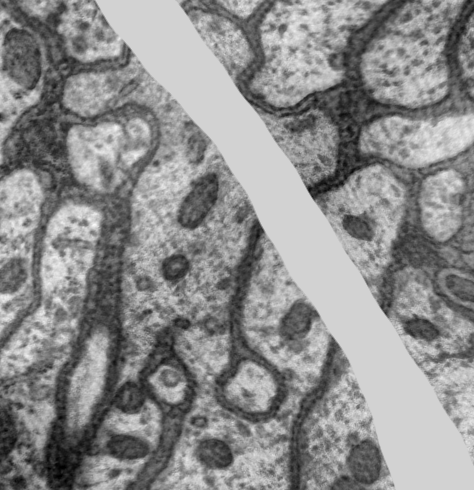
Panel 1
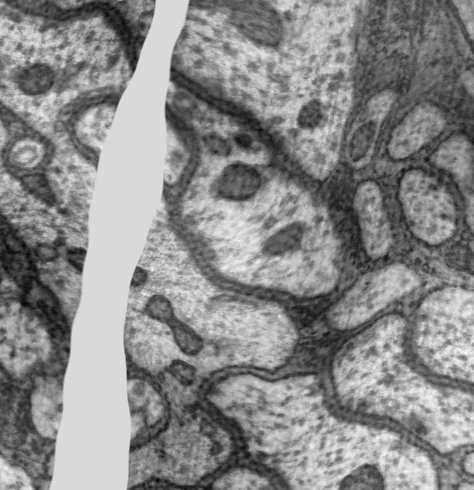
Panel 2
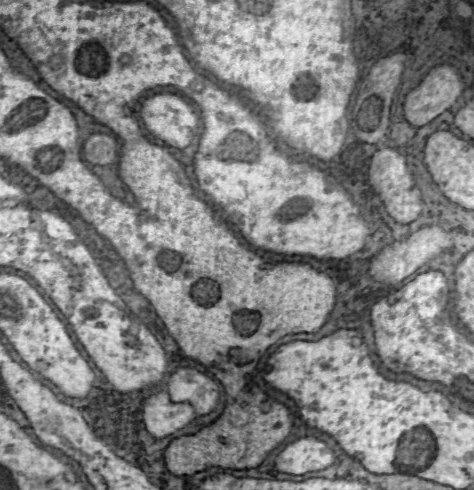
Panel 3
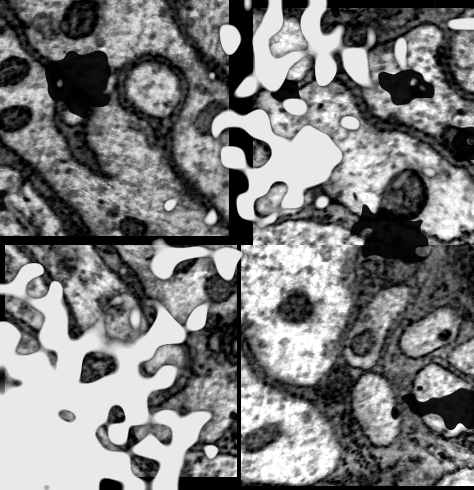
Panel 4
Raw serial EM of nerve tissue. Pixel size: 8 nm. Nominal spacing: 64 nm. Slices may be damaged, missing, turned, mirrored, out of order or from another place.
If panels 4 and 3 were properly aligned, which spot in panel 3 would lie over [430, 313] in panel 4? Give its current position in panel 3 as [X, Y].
[426, 79]

